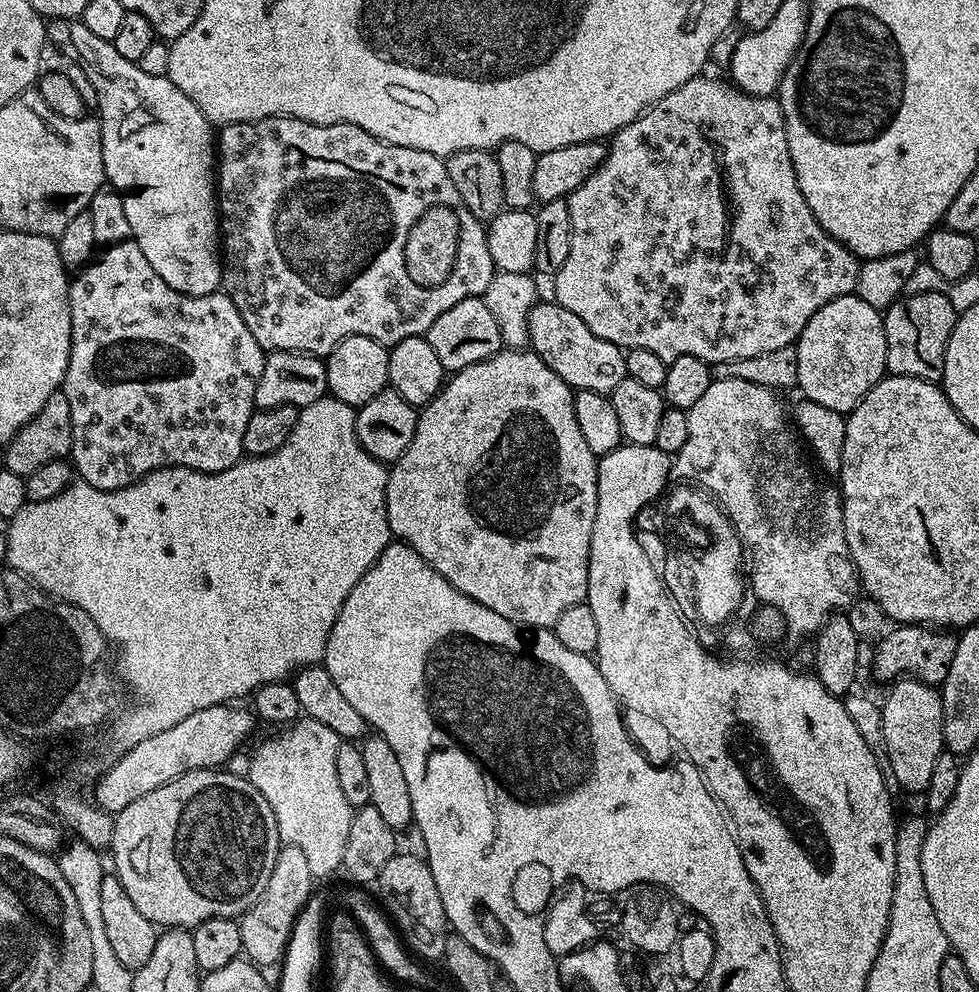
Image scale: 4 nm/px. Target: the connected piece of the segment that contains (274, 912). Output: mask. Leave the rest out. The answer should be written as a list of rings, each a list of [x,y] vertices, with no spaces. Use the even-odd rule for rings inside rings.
[[[284,844],[274,862],[274,870],[270,870],[266,890],[262,890],[258,902],[246,909],[238,920],[242,930],[243,955],[257,968],[268,970],[271,964],[279,965],[283,961],[300,911],[313,899],[312,883],[314,877],[306,863],[306,854],[302,854],[298,846]]]

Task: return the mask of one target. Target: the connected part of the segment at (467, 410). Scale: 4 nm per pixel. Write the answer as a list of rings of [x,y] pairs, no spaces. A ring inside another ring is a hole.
[[[505,347],[482,362],[474,362],[474,366],[451,373],[440,393],[419,409],[410,446],[388,468],[386,518],[393,537],[409,544],[431,568],[446,578],[446,582],[450,582],[450,586],[474,598],[474,602],[482,602],[482,606],[494,610],[494,614],[506,618],[511,624],[528,630],[551,629],[570,606],[585,603],[588,599],[590,534],[594,534],[594,514],[598,510],[597,459],[590,446],[586,446],[586,438],[582,438],[578,418],[574,418],[574,389],[562,382],[536,352]]]

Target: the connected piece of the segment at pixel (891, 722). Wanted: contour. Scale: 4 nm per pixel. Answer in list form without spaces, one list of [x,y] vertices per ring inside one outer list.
[[[900,678],[891,685],[892,693],[882,700],[882,734],[890,768],[905,793],[923,794],[930,786],[934,762],[938,762],[944,747],[944,715],[942,698],[933,685],[915,678]]]

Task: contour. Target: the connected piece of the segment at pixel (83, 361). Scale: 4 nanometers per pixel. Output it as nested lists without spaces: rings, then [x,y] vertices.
[[[105,186],[92,195],[90,211],[94,218],[94,238],[100,249],[92,263],[85,264],[71,277],[68,285],[70,298],[70,326],[72,327],[72,345],[70,346],[70,362],[66,366],[62,391],[66,394],[66,402],[70,402],[70,422],[72,423],[72,451],[70,463],[75,475],[83,483],[94,486],[98,490],[118,490],[131,484],[137,484],[143,476],[159,468],[193,468],[199,472],[221,472],[234,466],[245,455],[242,438],[246,434],[246,422],[250,422],[257,406],[254,402],[254,390],[258,386],[258,378],[264,369],[266,353],[258,342],[254,342],[254,334],[246,330],[246,322],[242,322],[242,314],[238,314],[238,306],[217,290],[205,296],[187,296],[162,282],[158,274],[154,274],[154,266],[146,262],[146,254],[138,250],[138,242],[132,239],[130,222],[126,222],[126,210],[122,206],[122,196],[115,188]]]

